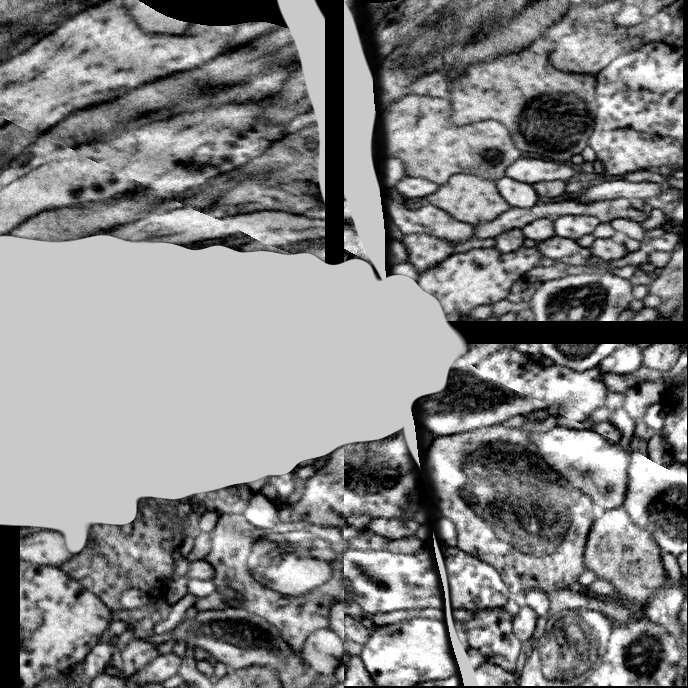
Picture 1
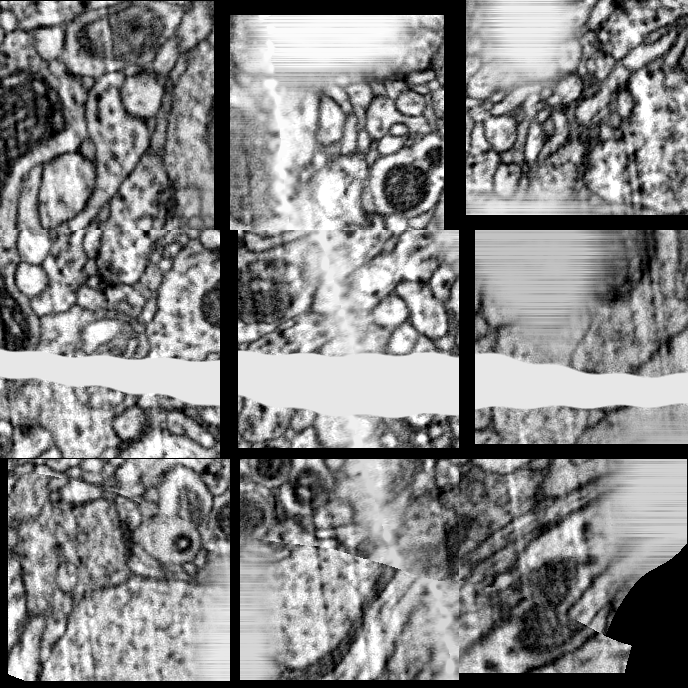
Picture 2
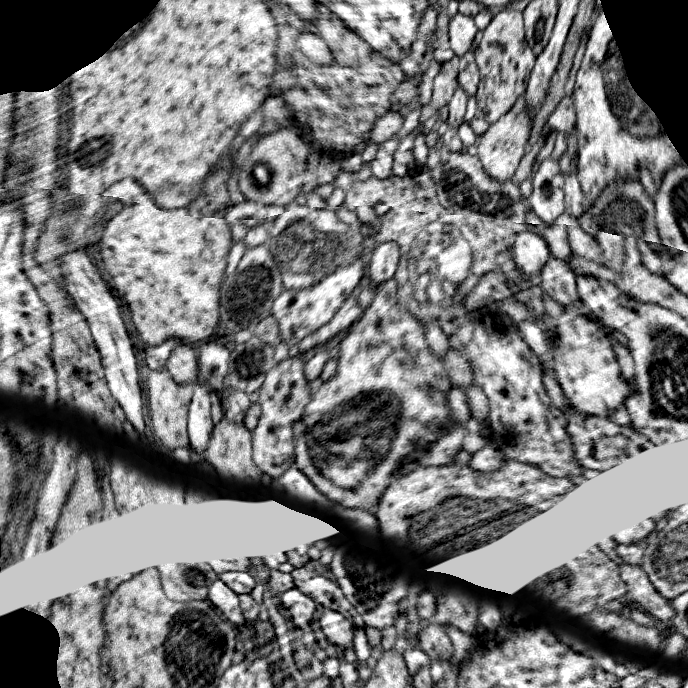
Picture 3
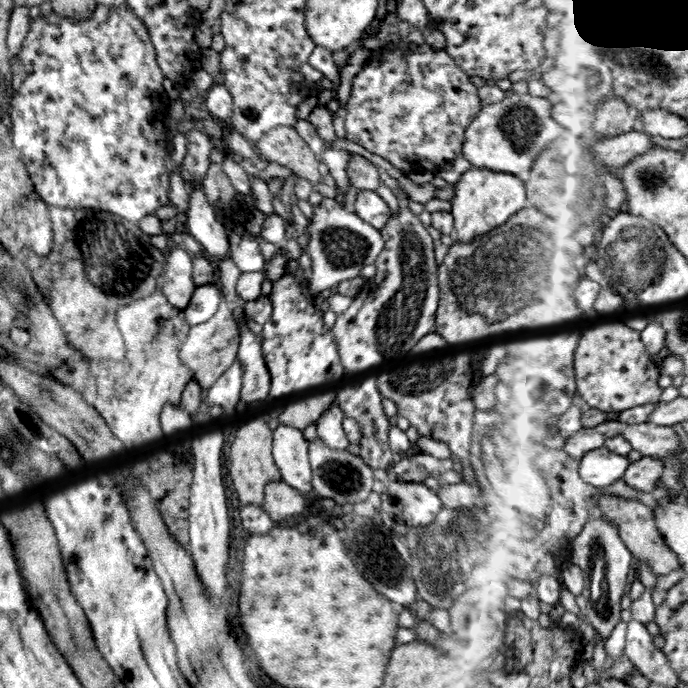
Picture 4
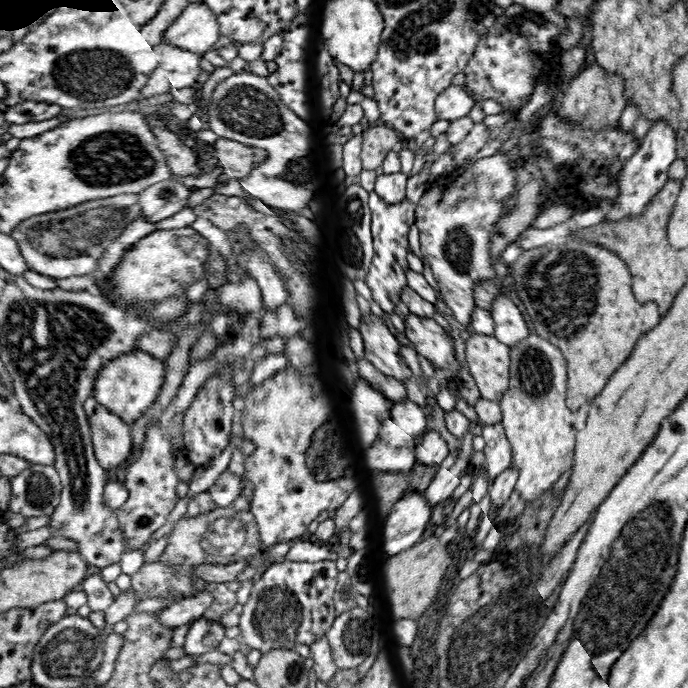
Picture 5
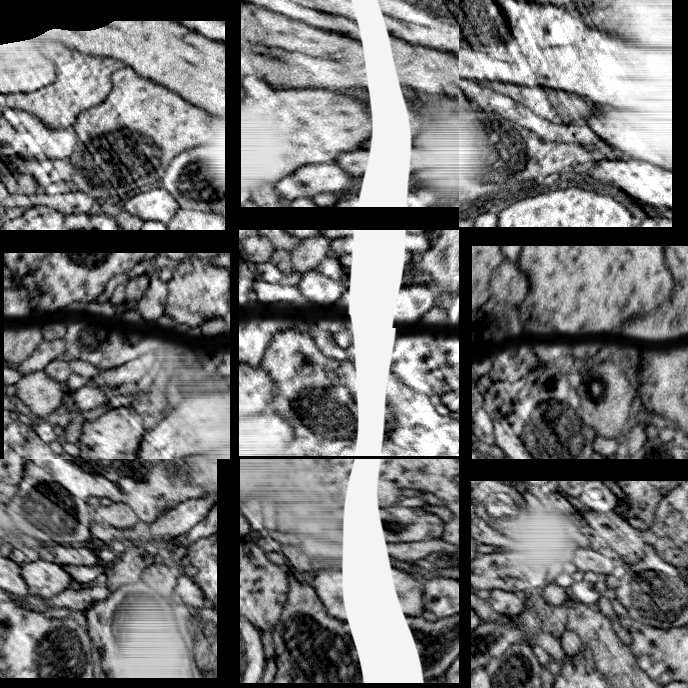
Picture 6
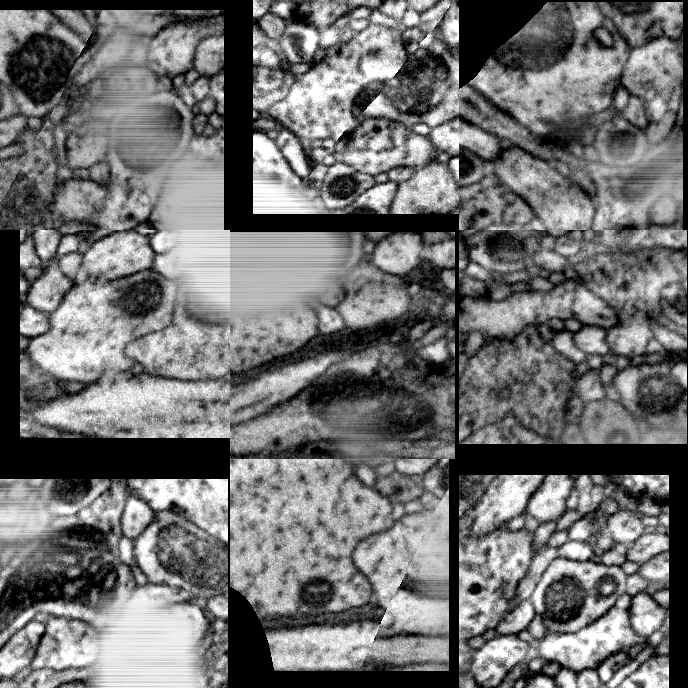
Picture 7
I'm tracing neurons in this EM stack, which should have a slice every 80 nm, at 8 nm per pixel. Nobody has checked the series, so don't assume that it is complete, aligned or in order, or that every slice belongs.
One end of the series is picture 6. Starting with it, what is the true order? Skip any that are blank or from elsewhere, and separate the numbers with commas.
6, 5, 7, 2, 3, 1, 4

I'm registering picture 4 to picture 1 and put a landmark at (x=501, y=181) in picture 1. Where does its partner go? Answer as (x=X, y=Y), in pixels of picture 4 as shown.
(x=189, y=321)

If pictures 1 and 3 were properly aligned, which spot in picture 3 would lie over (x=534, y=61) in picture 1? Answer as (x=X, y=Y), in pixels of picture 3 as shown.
(x=136, y=678)

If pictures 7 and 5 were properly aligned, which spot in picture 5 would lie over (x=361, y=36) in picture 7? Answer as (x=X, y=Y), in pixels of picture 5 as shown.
(x=259, y=423)

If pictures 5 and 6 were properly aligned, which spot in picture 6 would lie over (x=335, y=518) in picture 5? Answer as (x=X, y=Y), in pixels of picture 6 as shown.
(x=438, y=395)

